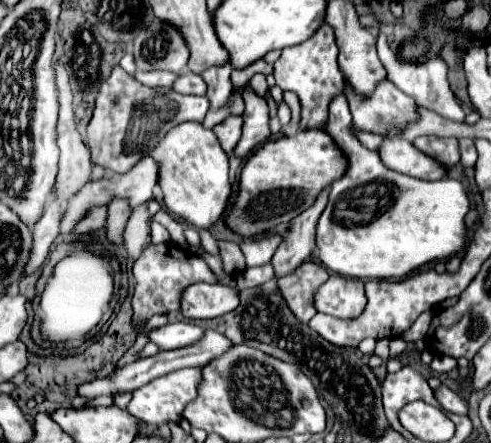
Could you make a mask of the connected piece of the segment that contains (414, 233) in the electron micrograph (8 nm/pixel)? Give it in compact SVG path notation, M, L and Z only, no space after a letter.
M338 95L332 99L328 107L326 131L344 149L344 153L348 153L350 167L348 167L348 173L340 181L332 183L328 209L324 209L318 221L316 245L318 245L318 257L322 265L326 265L330 271L344 277L400 281L426 263L448 261L450 257L458 255L468 245L464 217L470 209L470 199L460 181L456 179L422 181L422 179L408 177L408 175L388 169L376 151L362 147L360 141L352 135L352 115L350 115L348 101L344 95Z

